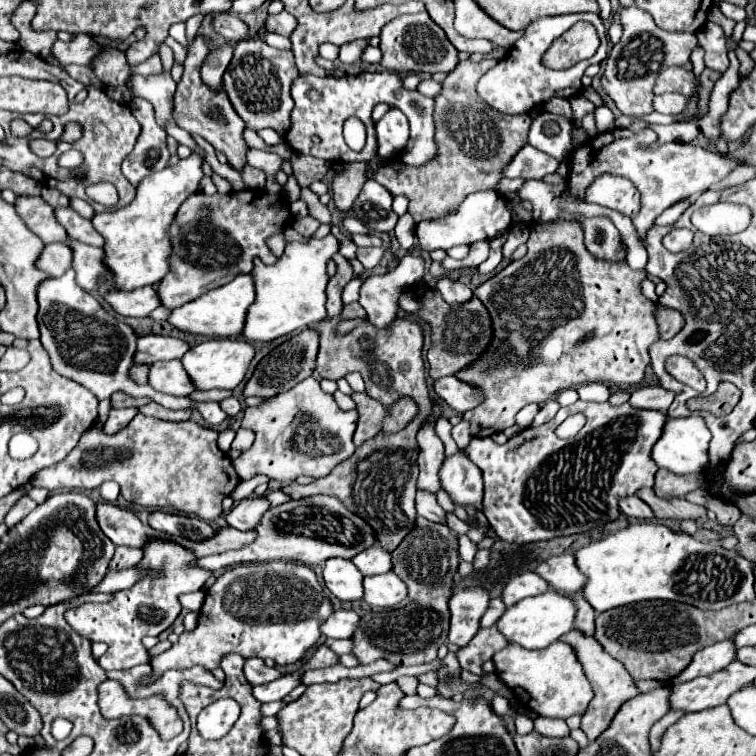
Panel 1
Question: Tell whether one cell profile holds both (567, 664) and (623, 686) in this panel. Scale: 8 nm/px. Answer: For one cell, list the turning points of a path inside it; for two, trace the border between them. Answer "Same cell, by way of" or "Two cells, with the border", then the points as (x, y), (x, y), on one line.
Two cells, with the border (561, 640), (574, 646), (579, 662), (583, 665), (583, 670), (594, 690), (594, 698), (591, 700), (587, 711), (582, 715)

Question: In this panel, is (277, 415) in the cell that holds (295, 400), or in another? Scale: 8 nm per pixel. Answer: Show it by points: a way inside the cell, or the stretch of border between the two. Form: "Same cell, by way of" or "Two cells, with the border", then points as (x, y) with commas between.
Same cell, by way of (285, 409)

